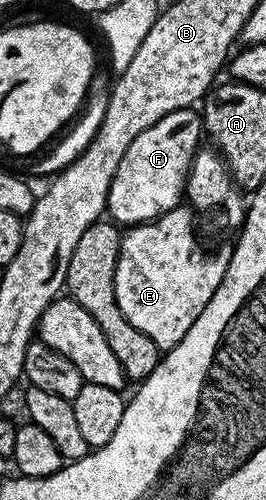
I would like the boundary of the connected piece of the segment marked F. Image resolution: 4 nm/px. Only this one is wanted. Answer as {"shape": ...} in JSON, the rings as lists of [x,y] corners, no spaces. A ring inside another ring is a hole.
{"shape":[[[195,108],[173,110],[161,118],[161,122],[153,122],[149,130],[141,130],[137,138],[133,138],[129,150],[125,150],[125,158],[121,158],[121,166],[117,166],[117,174],[113,174],[113,182],[109,186],[106,215],[120,226],[144,224],[156,220],[169,210],[180,207],[185,200],[187,173],[195,163],[195,154],[204,139],[203,117]]]}

